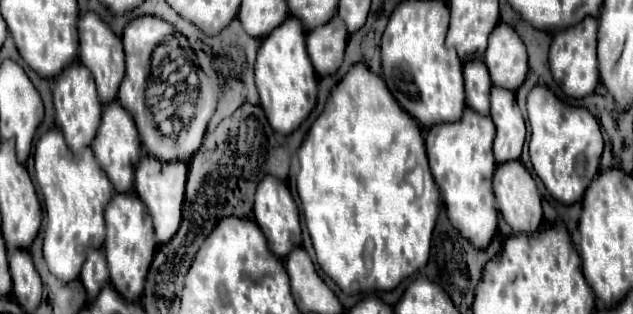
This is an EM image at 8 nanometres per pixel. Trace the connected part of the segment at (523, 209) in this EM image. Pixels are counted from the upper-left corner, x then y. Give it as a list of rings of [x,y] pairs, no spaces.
[[[504,163],[504,167],[496,167],[494,171],[494,193],[498,201],[498,209],[504,217],[504,221],[512,227],[512,231],[532,235],[542,225],[542,201],[538,187],[526,167],[522,163]]]

